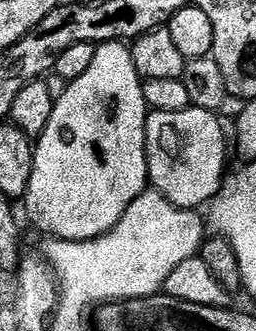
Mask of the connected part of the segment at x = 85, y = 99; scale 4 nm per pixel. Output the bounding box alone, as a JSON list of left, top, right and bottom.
[23,41,150,241]

